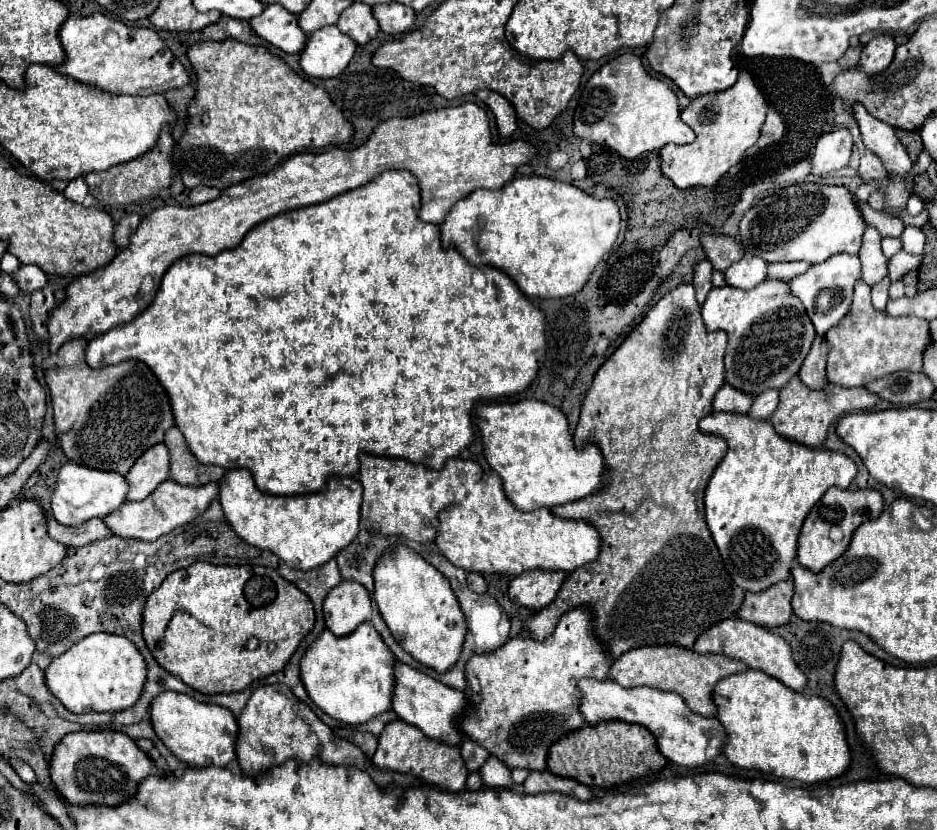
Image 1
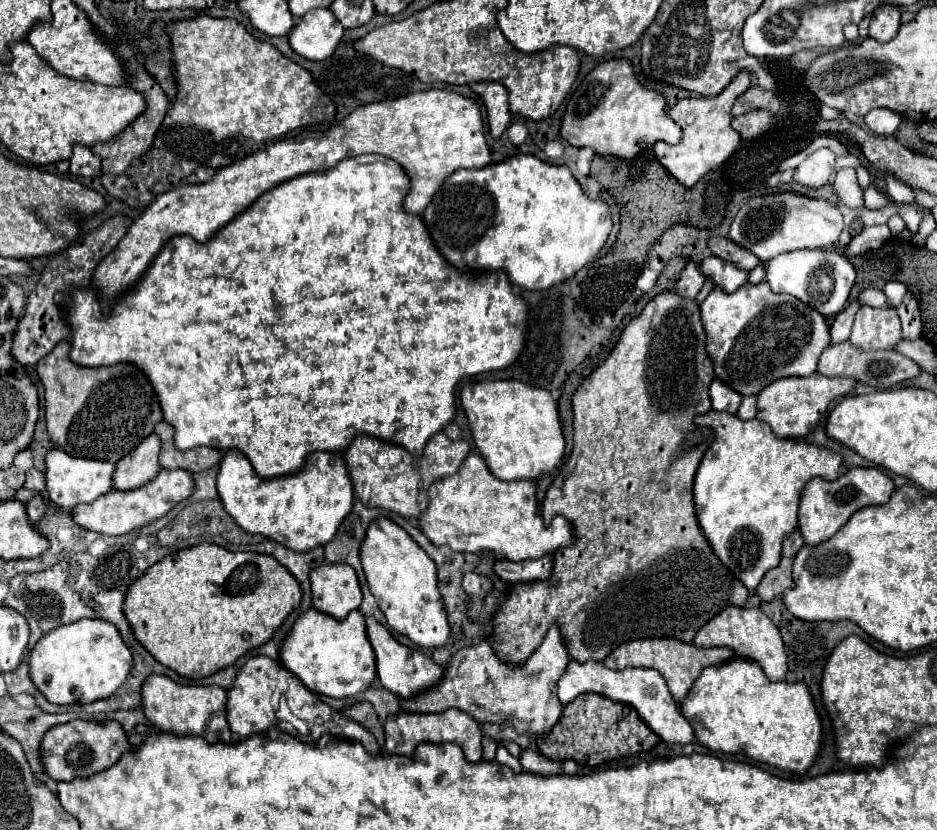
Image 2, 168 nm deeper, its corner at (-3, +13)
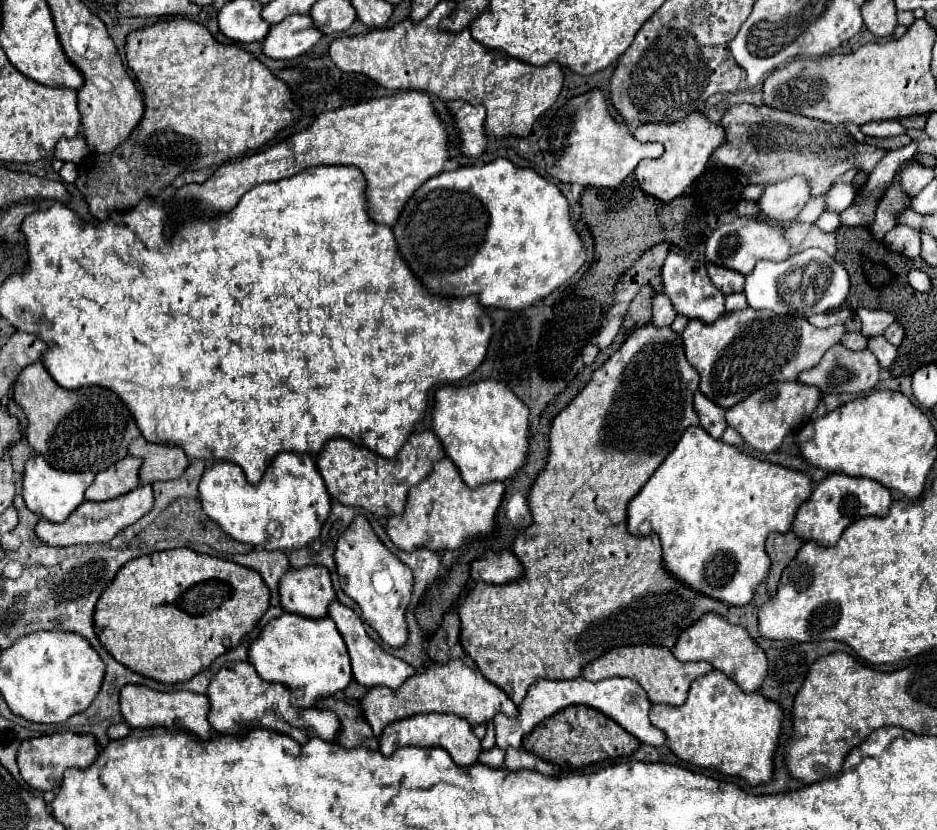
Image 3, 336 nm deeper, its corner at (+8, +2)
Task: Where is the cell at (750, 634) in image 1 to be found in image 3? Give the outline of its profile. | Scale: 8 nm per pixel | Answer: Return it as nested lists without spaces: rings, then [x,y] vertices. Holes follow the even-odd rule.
[[[709,613],[699,623],[691,625],[689,631],[683,631],[679,637],[679,643],[673,647],[673,655],[679,661],[709,661],[715,669],[723,671],[745,693],[753,693],[761,687],[765,675],[767,675],[767,655],[765,651],[751,639],[749,631],[741,625],[731,625],[727,619],[723,619],[717,613]]]

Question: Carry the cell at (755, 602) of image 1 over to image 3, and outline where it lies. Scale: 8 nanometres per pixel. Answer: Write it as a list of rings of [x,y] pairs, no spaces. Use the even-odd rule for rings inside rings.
[[[771,533],[769,541],[767,541],[767,549],[771,555],[771,575],[767,579],[767,591],[769,595],[777,593],[777,583],[781,579],[783,569],[789,565],[789,561],[795,557],[797,549],[803,545],[803,541],[793,533]]]

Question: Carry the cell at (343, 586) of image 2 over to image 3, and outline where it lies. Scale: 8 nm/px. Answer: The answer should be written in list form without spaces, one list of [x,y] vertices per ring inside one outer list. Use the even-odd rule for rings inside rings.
[[[325,567],[293,569],[279,583],[281,605],[287,613],[323,619],[329,615],[329,605],[337,601],[329,571]]]

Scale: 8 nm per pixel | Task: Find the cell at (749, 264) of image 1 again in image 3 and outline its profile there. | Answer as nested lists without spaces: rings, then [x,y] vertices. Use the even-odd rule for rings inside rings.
[[[669,253],[663,265],[663,291],[675,303],[677,313],[687,315],[689,319],[701,319],[703,323],[713,323],[725,313],[725,295],[717,287],[713,287],[705,265],[689,257]]]

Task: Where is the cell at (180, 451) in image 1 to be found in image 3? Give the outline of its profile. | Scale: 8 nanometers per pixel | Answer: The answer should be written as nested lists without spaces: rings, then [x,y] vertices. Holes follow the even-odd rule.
[[[143,437],[131,443],[129,453],[133,457],[143,459],[143,467],[139,471],[139,477],[143,483],[179,479],[189,467],[189,457],[179,447],[165,447],[165,445],[149,443]]]

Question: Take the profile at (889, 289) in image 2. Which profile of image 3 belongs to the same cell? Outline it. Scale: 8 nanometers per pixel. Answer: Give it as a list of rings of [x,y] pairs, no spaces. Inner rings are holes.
[[[857,309],[857,315],[863,323],[863,331],[867,331],[869,337],[875,337],[875,335],[883,335],[885,329],[889,325],[895,323],[895,315],[891,311],[885,311],[885,309]]]

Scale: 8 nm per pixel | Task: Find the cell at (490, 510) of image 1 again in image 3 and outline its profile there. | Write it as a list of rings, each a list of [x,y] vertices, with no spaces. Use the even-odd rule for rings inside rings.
[[[445,457],[435,463],[433,473],[421,485],[411,487],[405,513],[401,517],[393,515],[387,521],[387,533],[391,535],[393,543],[403,551],[415,551],[419,547],[427,547],[429,551],[455,551],[459,549],[465,539],[483,539],[487,535],[497,533],[495,515],[505,495],[503,483],[487,483],[487,487],[469,489],[457,465]]]

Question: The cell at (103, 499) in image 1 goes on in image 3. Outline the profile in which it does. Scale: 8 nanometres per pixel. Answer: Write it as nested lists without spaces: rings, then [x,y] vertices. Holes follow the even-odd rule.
[[[41,455],[33,457],[25,465],[23,473],[23,499],[25,505],[39,517],[45,517],[49,521],[65,521],[83,501],[85,501],[85,491],[93,483],[95,474],[91,472],[67,472],[53,469],[51,465],[45,463]]]

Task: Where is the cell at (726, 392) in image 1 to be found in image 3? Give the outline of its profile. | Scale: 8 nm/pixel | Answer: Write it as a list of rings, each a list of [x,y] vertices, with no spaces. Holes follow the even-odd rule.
[[[701,391],[695,393],[695,411],[699,413],[701,419],[701,427],[713,435],[715,439],[721,439],[723,431],[727,429],[727,421],[725,421],[725,409],[721,409],[719,405],[715,405],[711,399],[707,399]]]

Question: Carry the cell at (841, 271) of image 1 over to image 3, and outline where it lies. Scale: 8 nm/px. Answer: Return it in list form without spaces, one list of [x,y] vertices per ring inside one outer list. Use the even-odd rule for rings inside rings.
[[[807,249],[791,255],[787,261],[759,261],[755,271],[745,279],[747,303],[753,309],[771,309],[783,315],[799,315],[809,319],[815,313],[827,313],[837,309],[849,293],[849,275],[841,263],[829,257],[825,251]]]

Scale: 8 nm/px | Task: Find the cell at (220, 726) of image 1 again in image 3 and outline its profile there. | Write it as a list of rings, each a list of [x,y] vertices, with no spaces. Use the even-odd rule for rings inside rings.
[[[127,685],[121,693],[121,713],[131,729],[147,729],[147,727],[165,727],[165,729],[183,729],[195,733],[199,739],[211,739],[209,725],[209,699],[207,695],[191,693],[191,691],[173,691],[159,693],[143,685]]]

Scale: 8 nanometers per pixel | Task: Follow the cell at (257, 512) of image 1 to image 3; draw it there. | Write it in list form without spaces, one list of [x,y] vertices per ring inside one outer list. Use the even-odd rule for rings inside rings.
[[[277,455],[275,463],[267,467],[263,479],[257,485],[247,483],[239,465],[219,461],[203,473],[199,483],[199,499],[209,519],[213,519],[229,537],[241,543],[259,545],[259,549],[265,551],[295,551],[311,545],[321,535],[321,527],[331,513],[331,497],[311,455]]]

